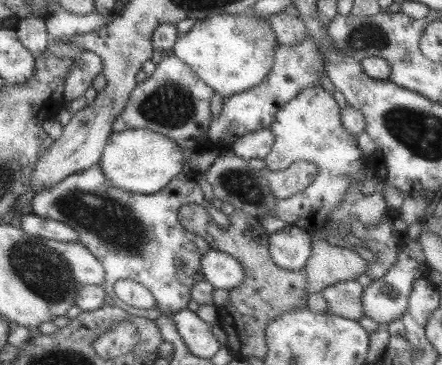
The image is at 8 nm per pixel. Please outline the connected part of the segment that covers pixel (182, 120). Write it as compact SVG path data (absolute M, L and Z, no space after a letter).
M165 53L156 67L151 76L137 83L123 112L113 123L113 131L147 129L172 138L190 152L195 146L194 138L207 134L211 124L210 104L214 90L171 53Z

